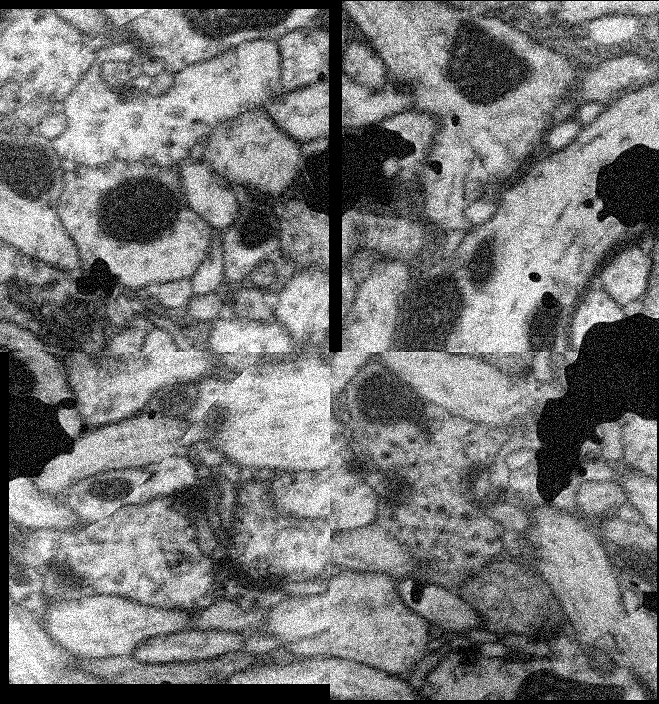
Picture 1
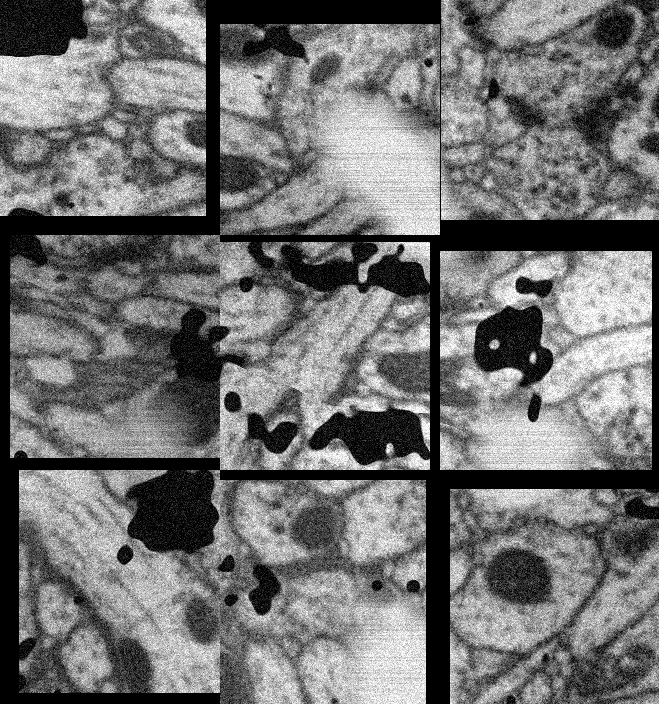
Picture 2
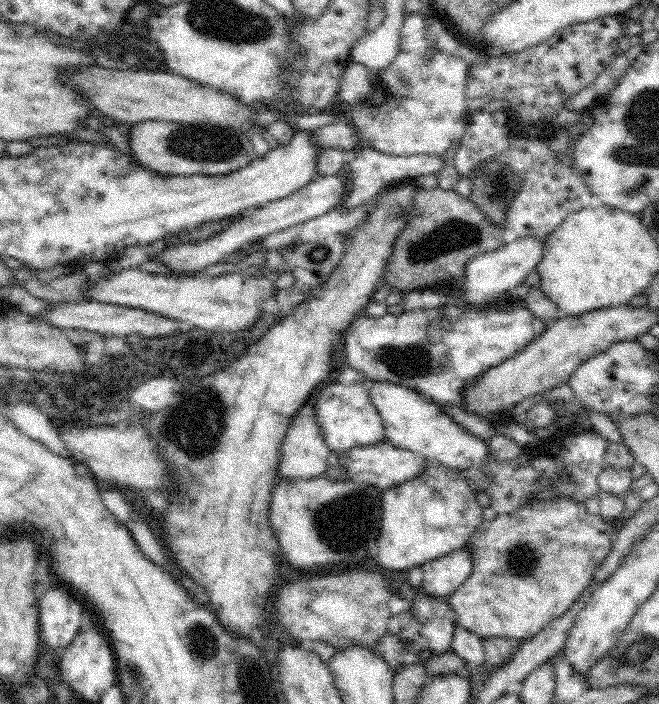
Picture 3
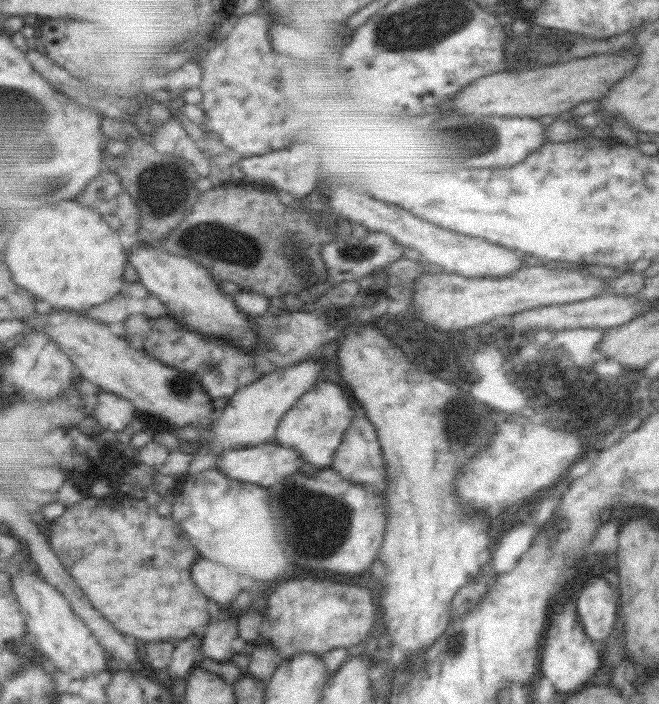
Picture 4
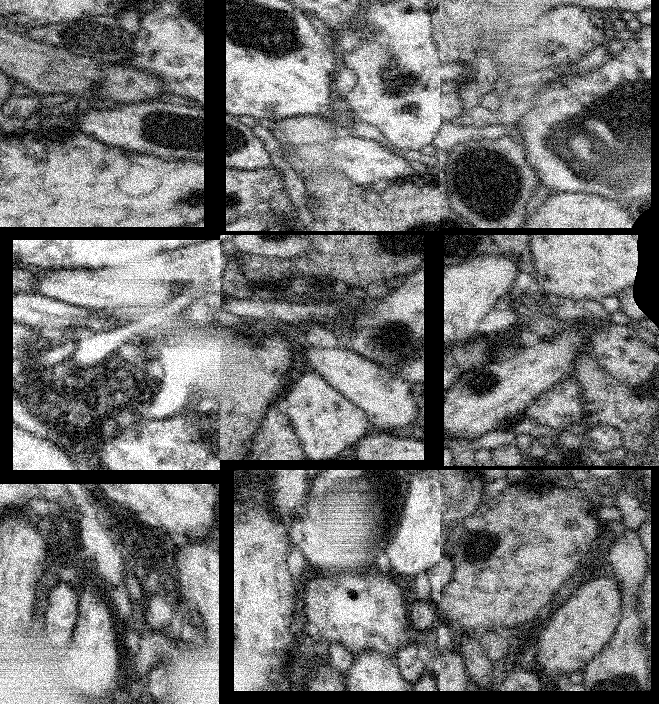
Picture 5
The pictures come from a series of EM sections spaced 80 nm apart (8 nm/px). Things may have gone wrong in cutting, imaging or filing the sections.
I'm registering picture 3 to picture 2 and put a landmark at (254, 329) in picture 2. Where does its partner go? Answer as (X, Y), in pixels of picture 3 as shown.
(245, 318)

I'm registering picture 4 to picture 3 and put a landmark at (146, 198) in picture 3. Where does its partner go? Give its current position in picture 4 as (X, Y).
(512, 198)

